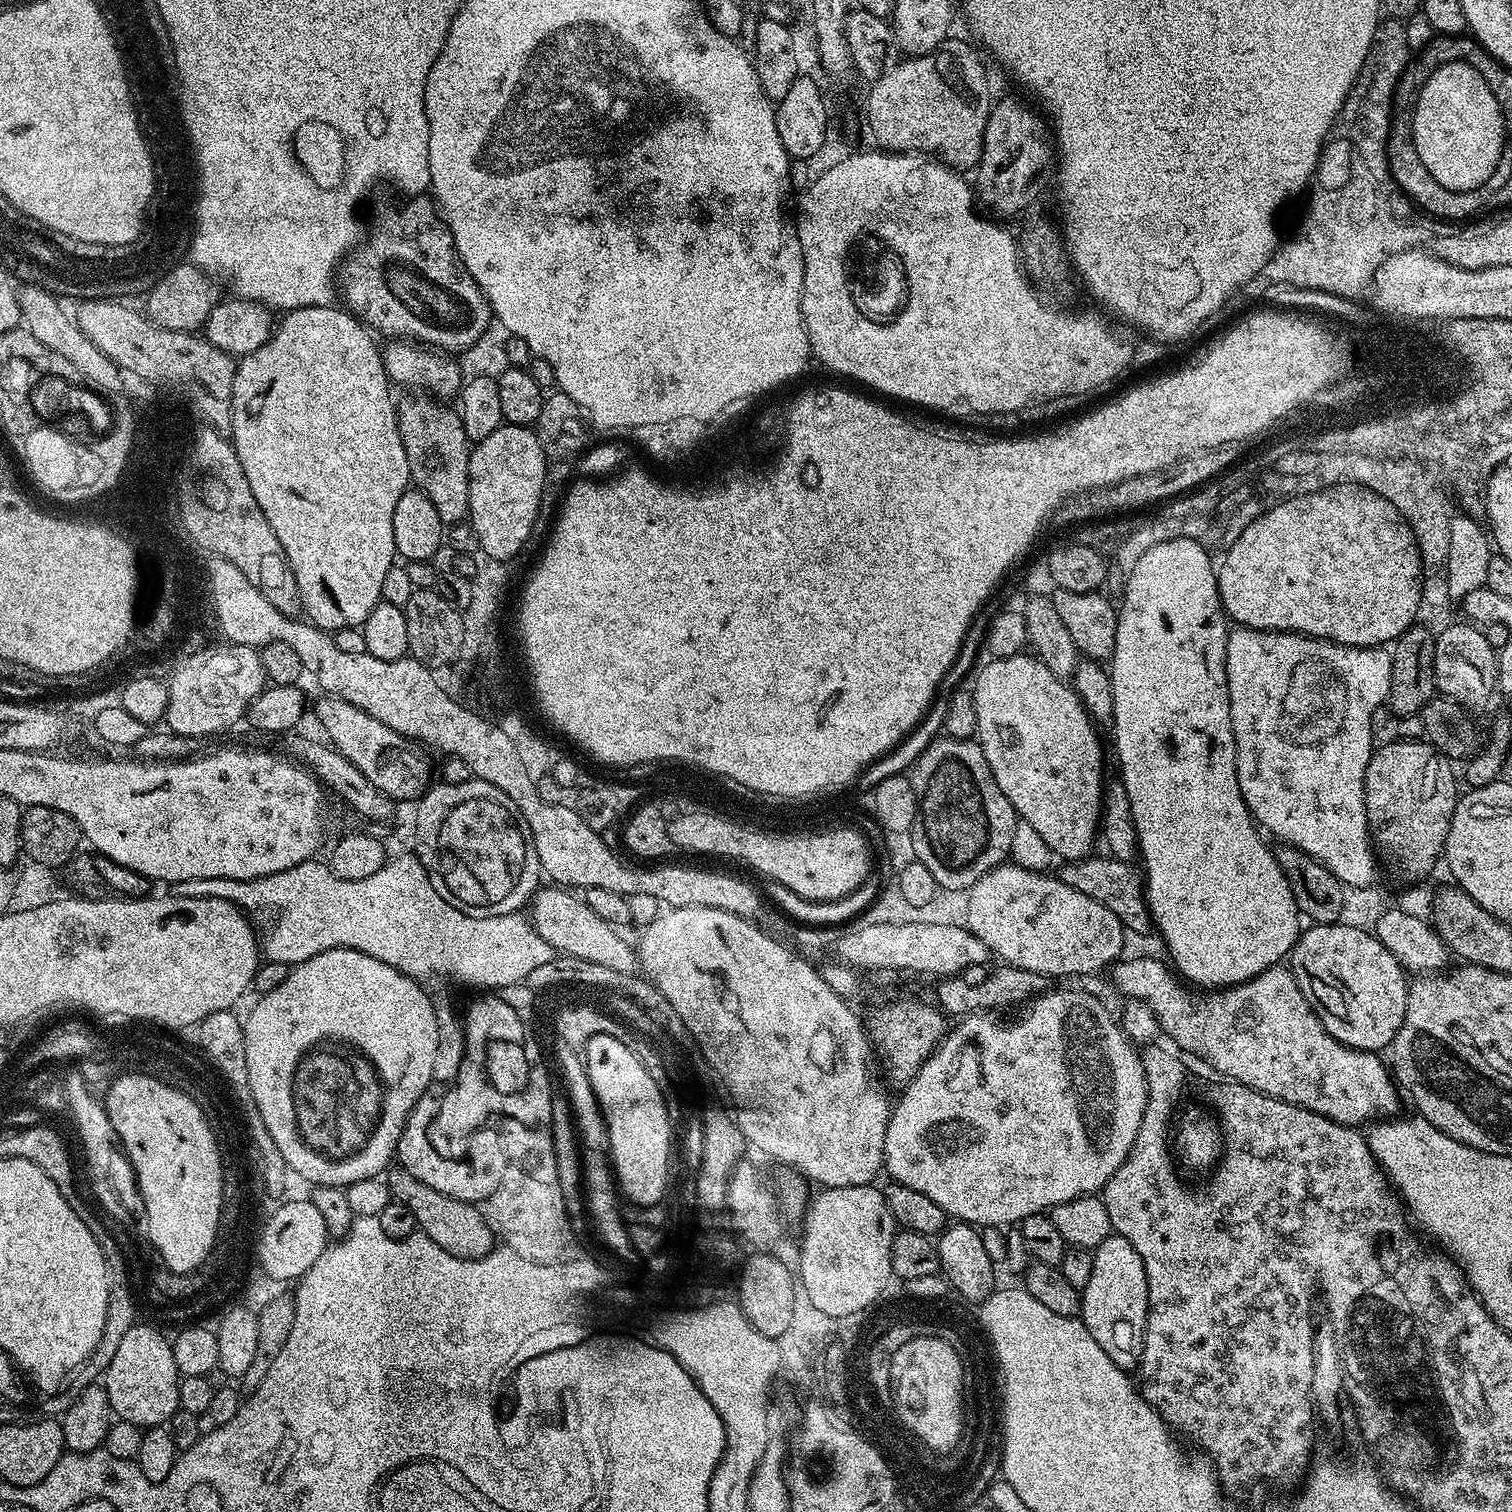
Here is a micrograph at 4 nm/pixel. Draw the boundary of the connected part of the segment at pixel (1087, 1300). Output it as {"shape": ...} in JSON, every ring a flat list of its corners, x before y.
{"shape":[[1107,1236,1093,1251,1094,1270,1082,1289,1080,1316,1094,1342,1110,1354,1118,1367,1132,1370,1140,1363,1144,1349,1144,1331,1148,1325,1148,1283,1142,1258,1126,1238]]}

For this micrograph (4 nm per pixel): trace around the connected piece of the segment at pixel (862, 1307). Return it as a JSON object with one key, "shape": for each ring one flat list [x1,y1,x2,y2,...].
{"shape":[[863,1184,862,1186,846,1186,845,1188,824,1188,817,1191,814,1199,811,1201,810,1207,806,1212,806,1221,808,1220,808,1229,804,1232,804,1241,800,1244,800,1272,798,1268,798,1284,806,1295,807,1303,812,1304,824,1312,830,1313,844,1313,853,1312,858,1314,859,1312,867,1313,868,1307,879,1298,884,1292,884,1287,887,1286,888,1280,893,1279,892,1274,892,1243,896,1237,898,1231,898,1225,895,1218,890,1214,890,1206,886,1206,886,1198,883,1191,872,1184]]}

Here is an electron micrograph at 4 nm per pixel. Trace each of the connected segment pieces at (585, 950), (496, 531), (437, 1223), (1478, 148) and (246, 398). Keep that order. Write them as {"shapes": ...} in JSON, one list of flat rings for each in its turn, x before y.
{"shapes":[[[547,886,541,887,536,895,530,901,530,919,532,921,532,929,546,942,550,942,553,953,573,956,576,959,582,959,586,962,597,963,600,968,609,967,613,974,619,972,637,971,638,968,638,952,635,947,632,948,619,936,617,929,610,922,606,922,602,918,598,918,598,914,594,914,594,910,590,910,590,906,575,891,569,890,564,886]],[[504,422,492,434,473,443,468,453,468,514,474,534,478,534,479,551,497,562,516,556,524,548,524,543,534,535,535,518,542,498,544,475,549,461,544,455,535,431,522,424]],[[392,1166,387,1169,386,1179,388,1189,392,1192,393,1201,405,1204,414,1214,416,1227,429,1236,442,1250,454,1254,463,1260,480,1260,494,1248,494,1237,492,1227,486,1219,485,1213,479,1212,475,1203,467,1203,458,1198,450,1198,446,1194,438,1194,426,1186,426,1182,418,1182,410,1170,399,1166]],[[1462,60,1438,66,1438,70,1434,70,1430,78,1426,78,1426,86,1422,86,1416,107,1412,110,1414,146,1418,150,1418,158,1422,158,1422,166,1426,166,1426,170,1430,170,1430,174,1434,174,1434,178,1437,182,1442,182,1442,186,1461,194,1480,188,1486,178,1494,174,1505,155,1504,131,1506,125,1498,106,1498,98,1494,98,1490,86,1486,86,1486,78,1482,78,1482,74,1474,70,1474,66]],[[314,306,293,308,281,316,284,317,281,320,279,317,272,337,236,364,230,443,236,449,236,457,246,474,246,482,250,482,250,490,254,490,258,506,262,506,262,514,266,514,266,522,270,522,270,530,274,530,278,542,282,542,282,550,296,579,303,615,317,628,325,630,360,628,367,621,370,610,374,610,374,606,380,603,386,570,393,568,397,559,394,546,394,506,398,506,398,498,402,498,402,494,410,488,408,459,396,421,398,404,395,399,392,401,394,388,387,370,384,369,381,349,378,344,376,348,372,341,373,333,351,312,340,306]]]}

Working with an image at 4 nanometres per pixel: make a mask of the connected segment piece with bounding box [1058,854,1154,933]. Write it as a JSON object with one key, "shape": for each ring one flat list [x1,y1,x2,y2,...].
{"shape":[[1092,854,1083,860,1065,863,1064,869,1058,872,1058,878,1062,882,1066,882,1066,886,1074,886,1074,890,1078,890,1092,900,1102,902,1110,910,1114,910,1114,914,1118,914,1118,918,1129,933,1148,931,1151,933,1154,925,1152,915,1148,913,1146,880,1141,869,1135,863,1127,860,1096,855]]}

